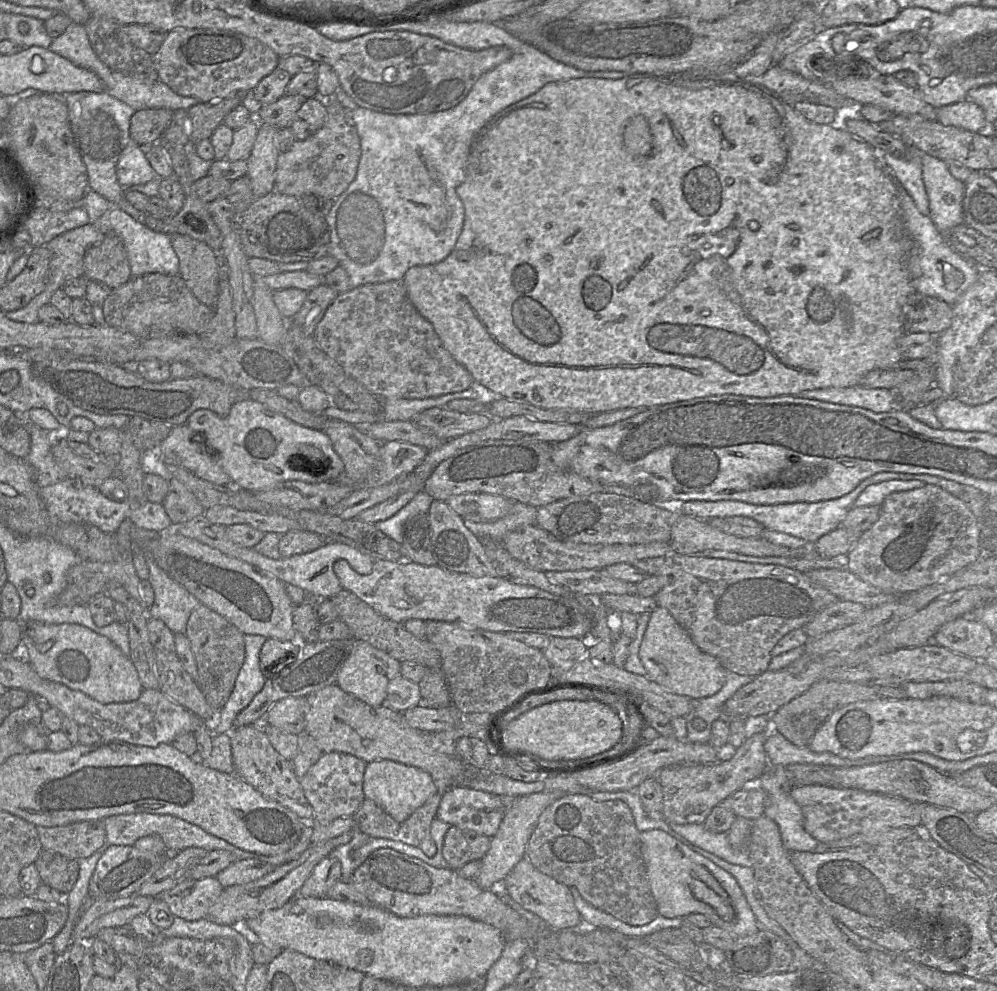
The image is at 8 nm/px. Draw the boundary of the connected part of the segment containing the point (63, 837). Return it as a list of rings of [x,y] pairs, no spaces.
[[[103,819],[36,828],[43,849],[54,851],[68,858],[85,859],[106,847]]]

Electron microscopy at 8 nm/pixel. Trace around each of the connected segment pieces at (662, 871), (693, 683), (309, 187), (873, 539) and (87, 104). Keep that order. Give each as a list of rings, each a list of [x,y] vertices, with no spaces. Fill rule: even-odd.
[[[662,830],[640,833],[641,853],[646,865],[659,916],[673,919],[699,913],[735,937],[756,933],[755,915],[736,879]]]
[[[660,606],[650,614],[639,658],[646,669],[646,677],[667,691],[695,700],[717,693],[726,681],[727,671],[720,662],[702,652],[671,613]]]
[[[333,97],[326,100],[327,114],[323,126],[307,139],[296,140],[288,151],[279,154],[274,191],[296,197],[316,195],[335,200],[356,177],[361,149],[356,128],[346,119],[346,113],[350,111]]]
[[[931,484],[889,494],[880,506],[879,519],[858,537],[845,555],[847,570],[886,594],[919,590],[954,574],[981,556],[981,524],[978,518],[963,500]]]
[[[106,91],[72,92],[64,94],[63,98],[68,106],[74,144],[87,169],[89,189],[112,204],[118,202],[125,189],[117,180],[116,165],[122,152],[129,145],[135,144],[129,131],[130,119],[135,110]]]

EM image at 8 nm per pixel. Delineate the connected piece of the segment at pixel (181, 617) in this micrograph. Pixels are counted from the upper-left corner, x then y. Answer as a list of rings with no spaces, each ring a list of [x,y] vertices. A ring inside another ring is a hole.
[[[150,553],[144,555],[149,566],[149,581],[155,593],[148,616],[163,621],[173,634],[185,634],[191,612],[201,603],[162,570]]]

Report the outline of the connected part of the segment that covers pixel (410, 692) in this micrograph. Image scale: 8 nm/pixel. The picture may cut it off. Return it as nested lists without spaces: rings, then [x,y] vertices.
[[[401,674],[389,682],[384,705],[403,713],[421,703],[420,688],[417,683],[404,678]]]

